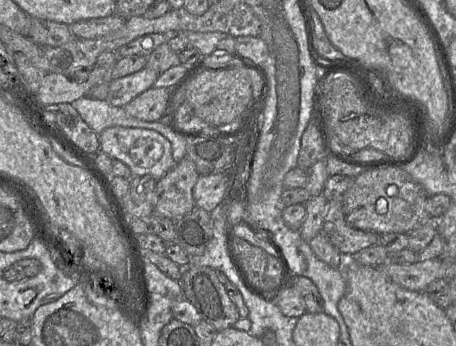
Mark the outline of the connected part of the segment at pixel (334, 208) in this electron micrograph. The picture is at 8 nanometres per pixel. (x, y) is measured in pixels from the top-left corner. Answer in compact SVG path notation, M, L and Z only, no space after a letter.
M342 197L329 200L321 232L344 258L351 258L357 252L377 244L379 238L374 232L364 232L346 223Z

